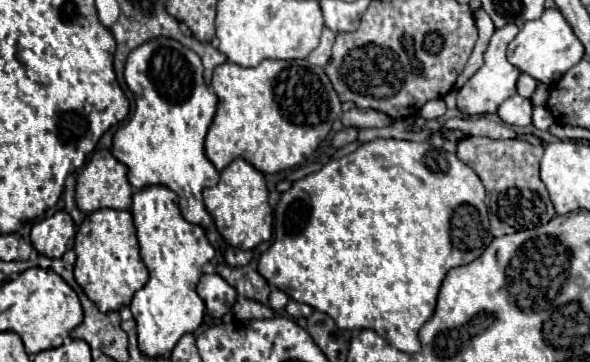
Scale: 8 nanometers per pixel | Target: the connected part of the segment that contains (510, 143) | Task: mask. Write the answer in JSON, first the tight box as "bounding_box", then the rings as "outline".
{"bounding_box":[457,136,557,236],"outline":[[[465,136],[457,144],[457,158],[475,170],[487,190],[487,208],[493,236],[505,236],[549,222],[557,212],[549,200],[547,188],[539,178],[539,162],[543,146],[525,140],[491,140],[481,136]]]}

